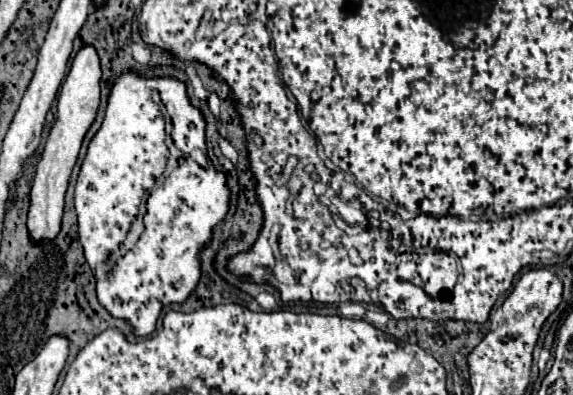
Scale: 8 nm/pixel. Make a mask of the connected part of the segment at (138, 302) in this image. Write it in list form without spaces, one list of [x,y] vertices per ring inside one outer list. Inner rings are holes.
[[[127,72],[127,74],[119,76],[117,82],[115,82],[113,88],[111,88],[109,106],[107,106],[107,112],[105,112],[101,130],[99,130],[99,132],[93,136],[93,140],[89,142],[87,156],[85,156],[85,160],[83,160],[83,164],[81,164],[79,178],[77,178],[74,191],[74,206],[75,210],[77,210],[77,218],[79,218],[79,238],[81,238],[81,244],[83,244],[83,250],[85,250],[85,258],[87,258],[87,262],[89,262],[89,266],[95,270],[95,276],[97,276],[97,298],[99,298],[99,302],[101,302],[115,318],[125,318],[127,322],[131,322],[131,326],[135,328],[135,334],[137,334],[137,336],[149,336],[149,334],[155,330],[155,322],[157,322],[157,318],[159,318],[159,314],[161,314],[161,308],[163,308],[165,304],[183,302],[183,300],[193,292],[193,288],[197,286],[199,276],[201,276],[201,270],[199,270],[199,250],[211,240],[211,234],[213,234],[215,224],[221,222],[221,220],[225,218],[227,210],[229,210],[229,188],[225,186],[225,174],[217,172],[215,168],[205,170],[205,168],[201,168],[199,164],[195,164],[191,158],[181,160],[179,168],[163,182],[163,186],[159,186],[159,188],[153,190],[155,180],[163,174],[163,170],[165,170],[165,160],[169,158],[169,150],[165,150],[165,146],[167,146],[167,144],[165,144],[165,120],[163,120],[163,114],[161,114],[159,104],[153,102],[153,92],[159,92],[161,102],[165,104],[167,114],[169,114],[171,120],[173,120],[173,142],[175,142],[175,146],[179,146],[179,148],[181,148],[183,152],[187,152],[187,154],[189,154],[191,150],[195,150],[195,148],[205,148],[205,120],[203,120],[203,114],[201,114],[197,108],[191,106],[183,82],[179,82],[179,80],[175,80],[175,78],[151,78],[151,80],[147,80],[147,78],[141,78],[141,76],[135,74],[135,72]],[[143,200],[145,200],[145,206],[147,206],[147,212],[145,212],[145,218],[143,218],[143,220],[145,220],[145,230],[143,230],[141,238],[137,240],[137,244],[135,244],[129,252],[125,252],[123,256],[119,256],[117,252],[119,252],[121,244],[125,242],[127,234],[131,232],[133,222],[137,220],[137,212],[139,212]]]

